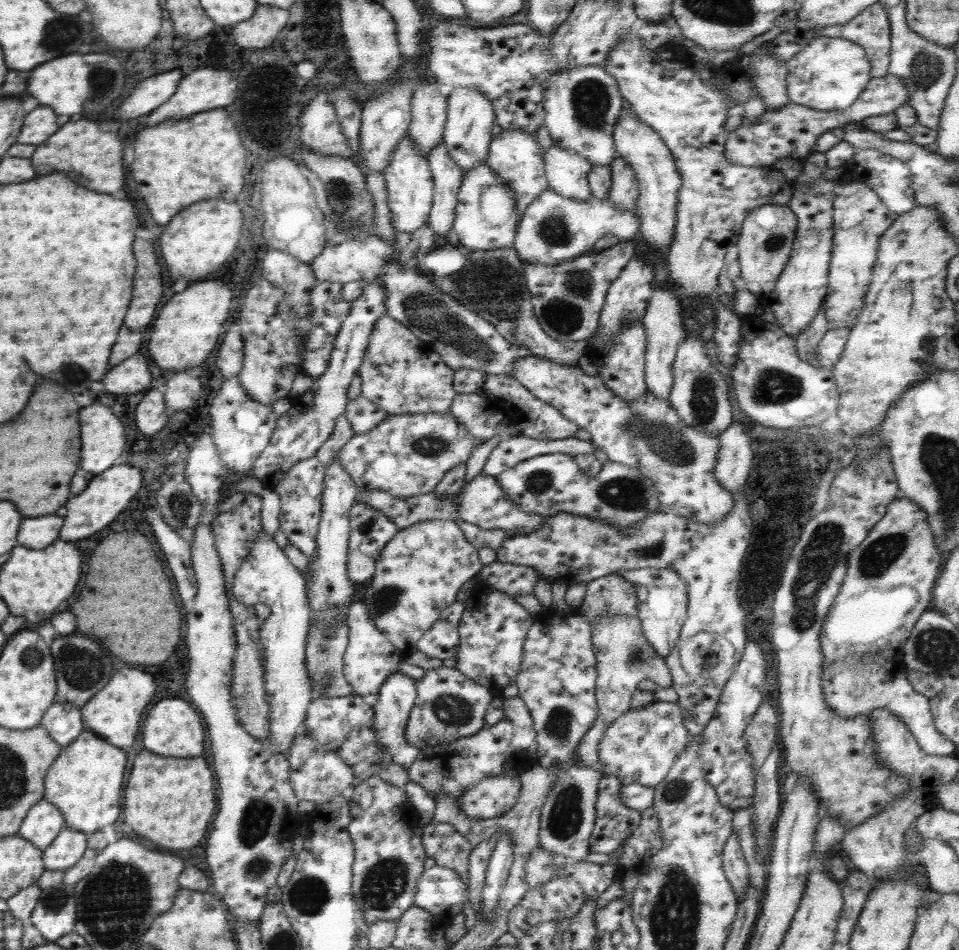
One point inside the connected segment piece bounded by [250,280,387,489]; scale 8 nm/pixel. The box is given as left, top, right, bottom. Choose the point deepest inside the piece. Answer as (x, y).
(309, 423)

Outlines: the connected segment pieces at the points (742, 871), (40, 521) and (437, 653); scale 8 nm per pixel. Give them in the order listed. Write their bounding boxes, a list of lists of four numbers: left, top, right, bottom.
[[721,833,749,903],[17,516,62,550],[416,600,465,661]]

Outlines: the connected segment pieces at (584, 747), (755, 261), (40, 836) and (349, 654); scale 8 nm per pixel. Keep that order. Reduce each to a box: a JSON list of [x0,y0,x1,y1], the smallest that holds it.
[[568,606,672,774],[735,204,796,303],[18,798,64,851],[343,599,404,695]]

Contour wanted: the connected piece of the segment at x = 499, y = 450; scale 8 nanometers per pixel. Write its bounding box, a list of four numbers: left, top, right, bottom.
[481,435,595,477]

